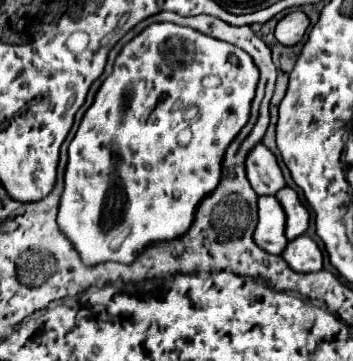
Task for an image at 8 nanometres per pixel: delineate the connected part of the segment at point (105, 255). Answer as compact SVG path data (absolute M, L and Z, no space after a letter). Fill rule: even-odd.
M151 24L123 46L113 72L97 90L69 144L65 188L59 200L59 230L73 244L85 266L103 262L133 264L151 244L181 238L191 228L197 206L221 182L225 152L249 120L257 82L259 68L247 52L193 28ZM179 104L195 108L191 122L193 140L187 146L177 144L179 126L175 126L171 114Z

